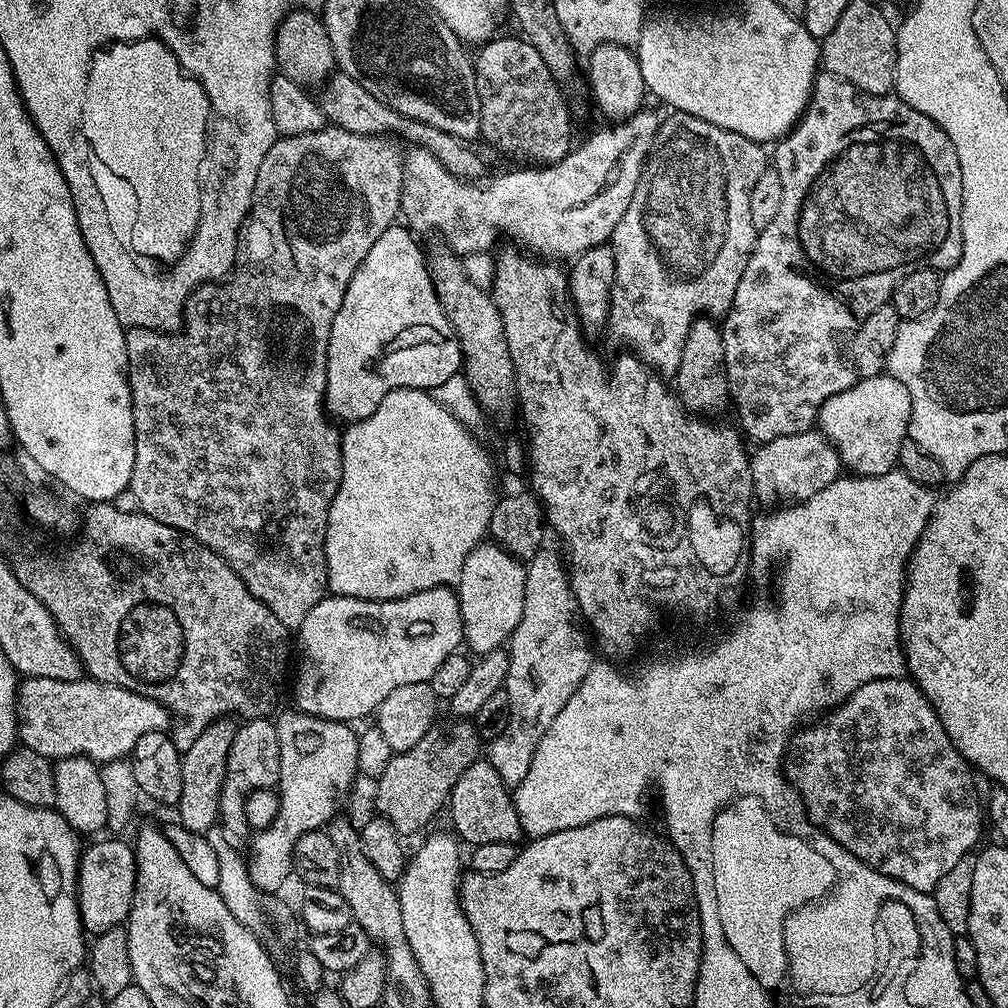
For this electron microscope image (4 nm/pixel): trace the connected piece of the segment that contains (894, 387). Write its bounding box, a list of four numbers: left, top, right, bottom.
[818,374,911,478]

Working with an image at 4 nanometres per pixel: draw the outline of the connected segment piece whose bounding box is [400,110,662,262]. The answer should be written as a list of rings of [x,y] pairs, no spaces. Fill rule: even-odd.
[[[638,111],[629,120],[598,129],[585,144],[577,143],[556,164],[520,166],[517,172],[504,172],[493,180],[484,178],[479,182],[455,176],[442,166],[442,162],[438,162],[438,158],[434,158],[434,154],[430,154],[430,150],[409,147],[404,161],[404,191],[400,197],[403,219],[413,229],[440,232],[441,238],[448,243],[445,245],[461,258],[468,258],[471,252],[484,252],[494,247],[496,239],[504,235],[513,240],[509,240],[513,245],[537,257],[552,262],[571,261],[586,250],[611,241],[618,222],[622,222],[622,214],[626,214],[626,206],[630,206],[630,198],[640,181],[644,159],[648,157],[658,134],[661,119],[661,113]]]

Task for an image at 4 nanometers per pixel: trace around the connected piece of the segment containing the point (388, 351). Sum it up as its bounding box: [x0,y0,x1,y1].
[324,222,461,422]

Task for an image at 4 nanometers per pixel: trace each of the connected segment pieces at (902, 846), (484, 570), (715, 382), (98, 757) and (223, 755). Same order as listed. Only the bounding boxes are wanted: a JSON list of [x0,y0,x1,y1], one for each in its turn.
[[782,676,982,893],[458,542,526,657],[674,318,730,418],[16,676,170,766],[178,718,237,834]]

